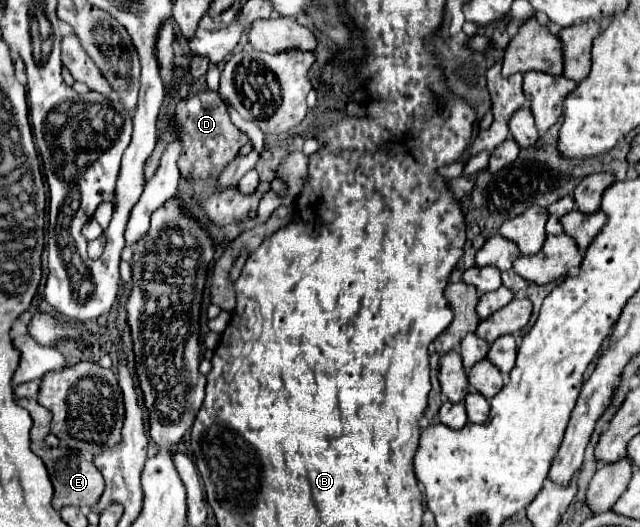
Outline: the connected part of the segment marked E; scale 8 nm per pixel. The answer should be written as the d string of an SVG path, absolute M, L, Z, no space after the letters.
M60 446L58 448L38 448L36 454L44 460L48 474L52 478L52 484L54 484L52 504L56 510L60 510L62 506L68 506L68 504L92 506L92 502L98 502L98 498L102 496L102 490L104 490L104 478L90 460L84 460L76 452L68 452L66 448L60 448Z

